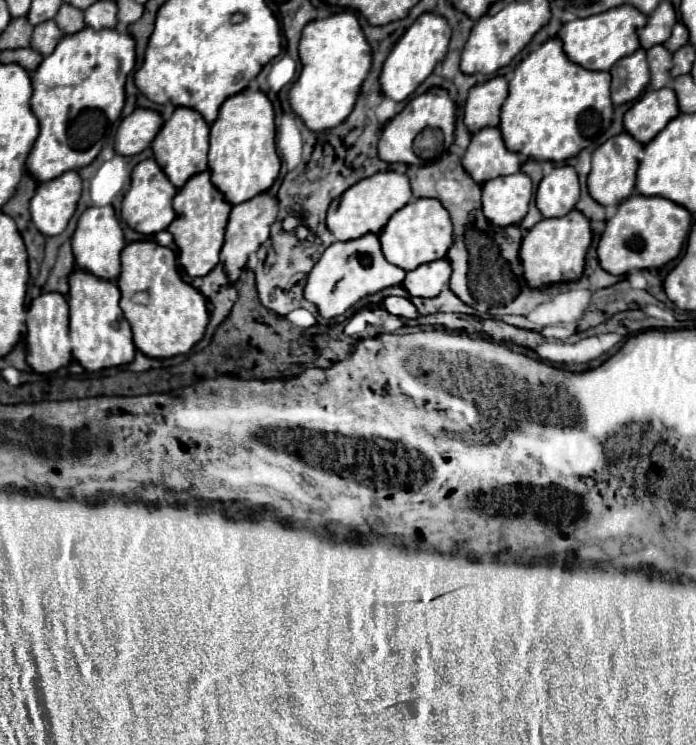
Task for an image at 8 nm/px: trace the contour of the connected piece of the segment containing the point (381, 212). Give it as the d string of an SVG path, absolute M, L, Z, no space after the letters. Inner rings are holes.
M396 171L376 173L352 185L344 195L340 195L340 199L332 201L326 225L338 241L352 241L366 233L380 233L388 223L388 219L410 201L412 201L412 191L406 175L400 175Z

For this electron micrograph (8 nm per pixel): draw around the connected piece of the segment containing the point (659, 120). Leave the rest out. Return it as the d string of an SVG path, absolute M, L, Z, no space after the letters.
M668 87L658 91L646 91L626 113L624 113L624 129L636 141L646 145L656 133L660 133L668 121L678 115L676 93Z

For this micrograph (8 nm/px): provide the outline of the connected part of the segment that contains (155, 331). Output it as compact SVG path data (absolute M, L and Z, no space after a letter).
M154 241L128 243L122 251L118 289L122 293L120 307L134 333L134 345L146 357L166 359L188 353L204 337L208 325L206 299L182 281L172 249Z

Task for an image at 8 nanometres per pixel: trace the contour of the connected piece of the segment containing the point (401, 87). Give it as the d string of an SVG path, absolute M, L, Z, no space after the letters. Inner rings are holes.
M436 13L420 15L412 23L412 27L402 35L402 39L394 45L388 59L384 61L384 67L380 73L380 85L382 85L384 97L392 101L406 101L416 91L416 87L434 71L434 67L444 59L450 35L452 31L444 17Z

